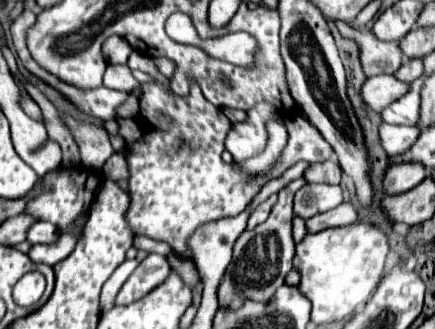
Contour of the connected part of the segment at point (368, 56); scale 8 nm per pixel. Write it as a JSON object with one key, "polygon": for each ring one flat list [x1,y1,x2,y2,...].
{"polygon":[[337,22,339,32,355,40,361,54,361,66,365,70,365,76,377,76,377,74,395,74,403,62,403,56,399,52,397,42,381,42,367,30,353,30,349,24]]}

